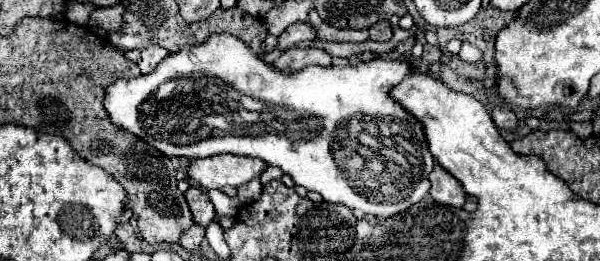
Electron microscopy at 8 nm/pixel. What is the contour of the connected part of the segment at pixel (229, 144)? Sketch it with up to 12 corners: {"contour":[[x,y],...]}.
{"contour":[[213,34],[105,90],[165,156],[239,154],[325,202],[429,194],[403,60],[277,72]]}

